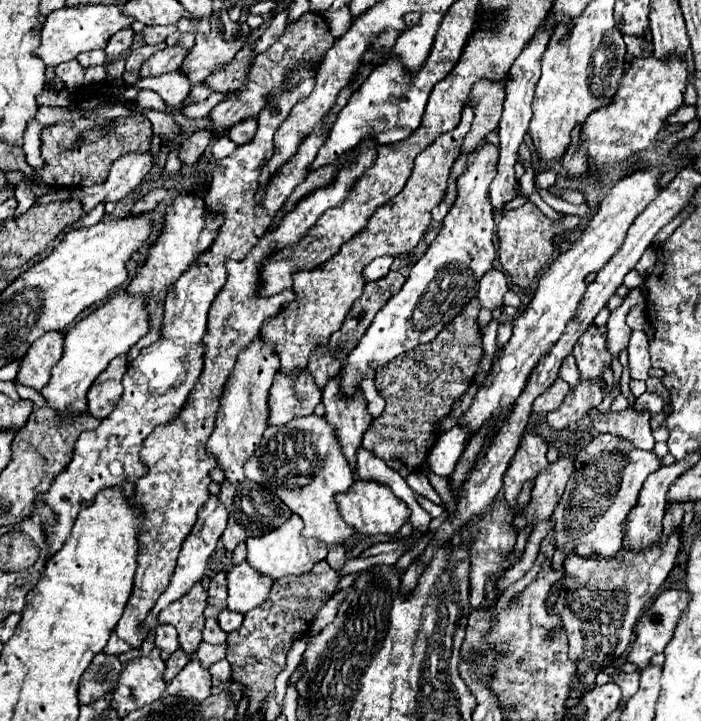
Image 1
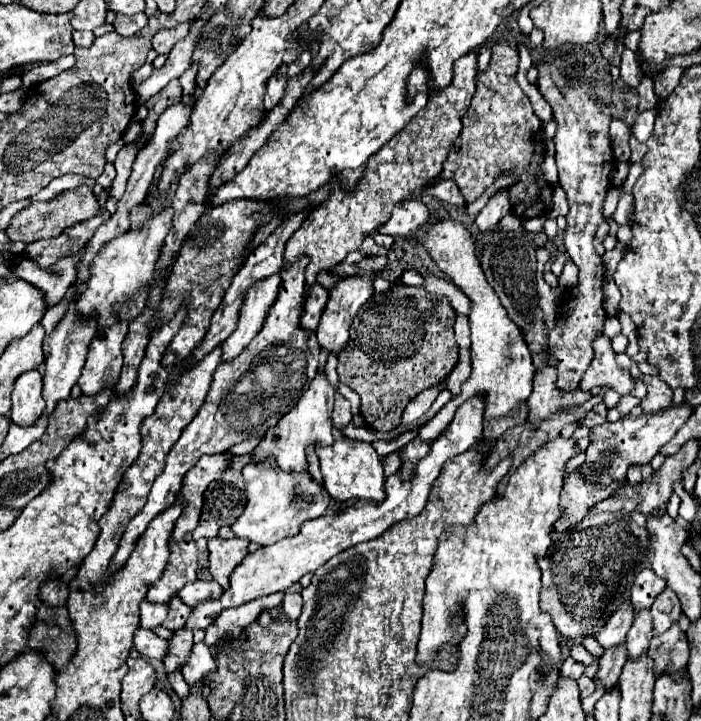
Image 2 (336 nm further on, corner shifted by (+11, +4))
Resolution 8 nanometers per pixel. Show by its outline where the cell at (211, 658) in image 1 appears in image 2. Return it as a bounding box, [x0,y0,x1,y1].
[134,628,170,660]

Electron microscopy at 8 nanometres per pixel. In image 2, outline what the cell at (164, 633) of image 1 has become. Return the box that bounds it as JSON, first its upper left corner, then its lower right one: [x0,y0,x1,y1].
[140,600,168,630]

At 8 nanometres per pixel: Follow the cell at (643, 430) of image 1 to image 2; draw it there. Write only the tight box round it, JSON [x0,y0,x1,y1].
[578,336,634,396]

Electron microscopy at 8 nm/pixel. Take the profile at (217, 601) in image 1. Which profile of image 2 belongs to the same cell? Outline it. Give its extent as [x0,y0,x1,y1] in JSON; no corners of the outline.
[162,596,192,630]

